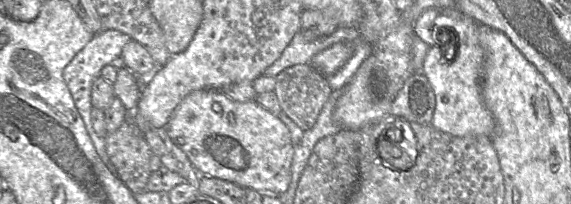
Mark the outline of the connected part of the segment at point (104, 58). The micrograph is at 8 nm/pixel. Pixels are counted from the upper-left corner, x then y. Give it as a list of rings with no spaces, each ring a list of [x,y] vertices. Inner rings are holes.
[[[103,29],[93,36],[93,38],[73,57],[63,71],[63,80],[72,96],[74,105],[84,123],[85,129],[97,154],[109,169],[112,169],[112,166],[106,152],[105,138],[103,136],[98,136],[92,128],[91,88],[93,82],[100,76],[104,66],[112,63],[120,63],[122,49],[131,39],[129,35],[118,30]]]

